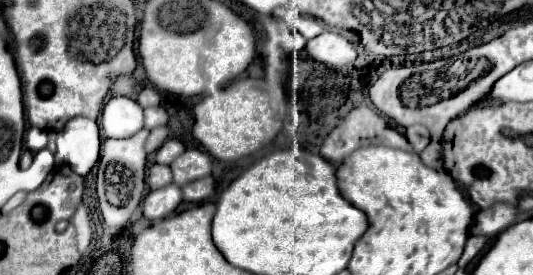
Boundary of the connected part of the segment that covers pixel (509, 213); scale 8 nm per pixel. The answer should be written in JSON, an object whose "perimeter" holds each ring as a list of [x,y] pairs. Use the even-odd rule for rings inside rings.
{"perimeter":[[[496,204],[488,210],[480,210],[474,216],[472,224],[472,234],[486,234],[486,236],[496,236],[516,220],[516,206],[508,204]]]}

